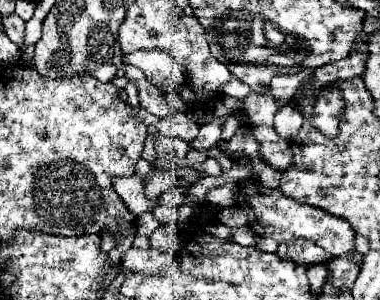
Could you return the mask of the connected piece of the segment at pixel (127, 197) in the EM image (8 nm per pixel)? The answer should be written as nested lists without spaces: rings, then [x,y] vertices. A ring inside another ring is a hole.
[[[131,175],[131,177],[113,177],[113,189],[121,197],[125,207],[137,217],[145,211],[151,211],[157,205],[157,201],[147,201],[145,199],[145,193],[143,193],[145,185],[135,175]]]

